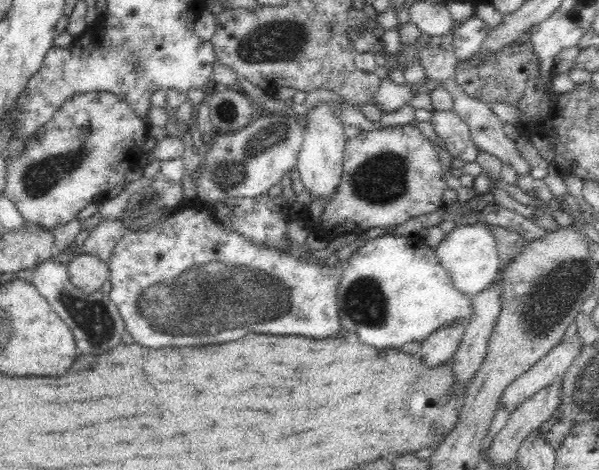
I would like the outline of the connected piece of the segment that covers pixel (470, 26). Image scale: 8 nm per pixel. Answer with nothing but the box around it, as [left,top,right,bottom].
[452,17,489,60]

